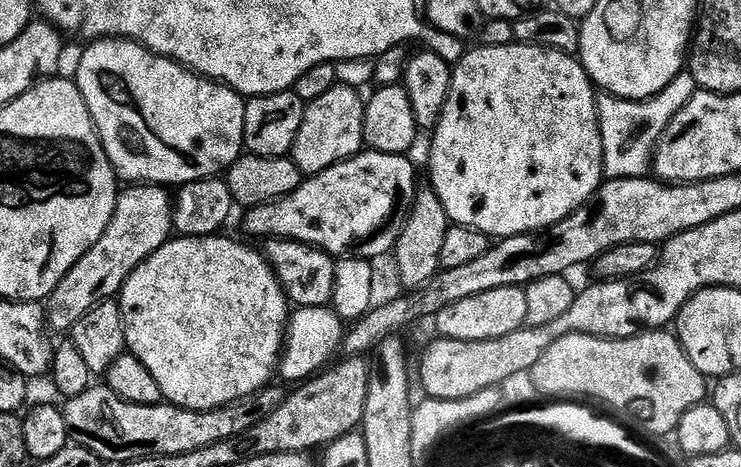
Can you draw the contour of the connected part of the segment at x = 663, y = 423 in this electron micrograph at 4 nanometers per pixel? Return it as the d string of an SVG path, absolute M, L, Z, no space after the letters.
M644 330L637 335L630 337L629 340L605 340L603 336L583 336L577 332L567 333L562 338L555 340L553 344L549 345L549 347L545 349L542 356L538 358L538 362L532 367L532 369L530 369L530 377L531 376L531 386L533 386L535 391L544 398L572 396L576 392L593 392L598 398L603 398L604 400L613 400L616 405L625 408L626 414L630 414L632 417L634 417L634 422L636 424L646 426L646 430L650 430L655 438L661 438L661 436L666 435L667 432L669 435L669 433L676 428L678 420L682 414L686 414L686 410L695 408L697 404L701 403L701 401L705 399L704 384L706 384L706 378L690 362L690 358L684 352L684 347L680 345L679 339L677 339L677 337L668 330Z

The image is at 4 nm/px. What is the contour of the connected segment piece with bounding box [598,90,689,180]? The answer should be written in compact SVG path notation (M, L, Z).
M665 90L659 92L657 96L652 97L648 104L650 111L644 113L631 127L627 125L628 122L626 119L620 119L621 101L615 96L605 95L603 97L604 101L600 104L600 116L598 112L598 148L602 153L602 172L607 179L634 180L649 175L650 163L654 156L656 141L659 140L664 128L674 118L675 114L677 114L689 100L689 93L687 91L672 91L673 90Z

